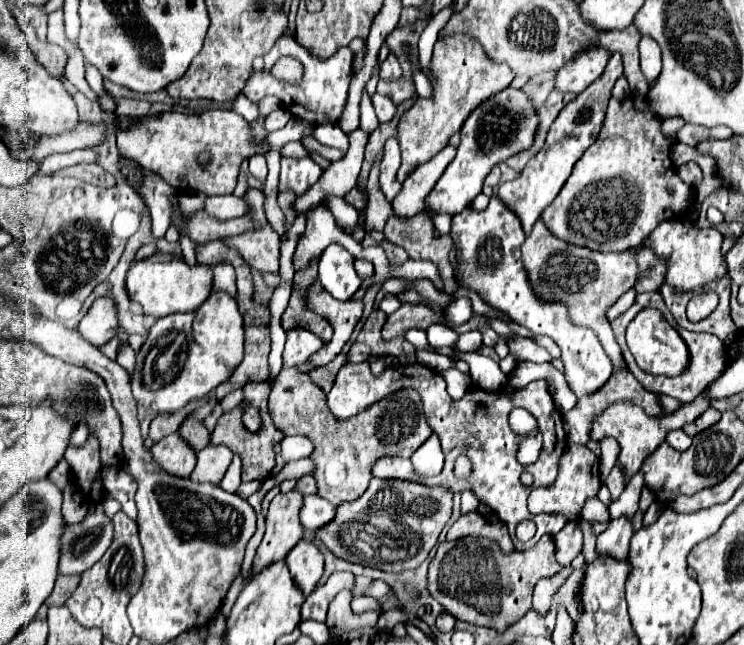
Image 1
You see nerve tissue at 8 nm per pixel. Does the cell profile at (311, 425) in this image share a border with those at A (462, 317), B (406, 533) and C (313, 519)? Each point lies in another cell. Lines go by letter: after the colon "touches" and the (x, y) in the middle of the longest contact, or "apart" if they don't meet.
A: apart
B: touches (358, 495)
C: touches (326, 499)

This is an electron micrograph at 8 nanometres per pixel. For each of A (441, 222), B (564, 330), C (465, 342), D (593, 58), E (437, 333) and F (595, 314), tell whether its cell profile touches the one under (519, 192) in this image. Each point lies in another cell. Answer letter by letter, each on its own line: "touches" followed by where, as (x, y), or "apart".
A: apart
B: touches (513, 213)
C: apart
D: touches (596, 77)
E: apart
F: touches (532, 229)

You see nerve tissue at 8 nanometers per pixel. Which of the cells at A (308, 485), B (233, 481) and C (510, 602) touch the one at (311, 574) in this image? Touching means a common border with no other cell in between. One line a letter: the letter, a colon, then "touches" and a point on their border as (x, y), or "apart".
A: apart
B: apart
C: apart

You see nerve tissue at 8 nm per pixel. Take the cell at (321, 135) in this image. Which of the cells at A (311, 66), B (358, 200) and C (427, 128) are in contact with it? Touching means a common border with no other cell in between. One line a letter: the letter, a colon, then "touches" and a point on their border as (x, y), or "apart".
A: touches (326, 123)
B: apart
C: apart

